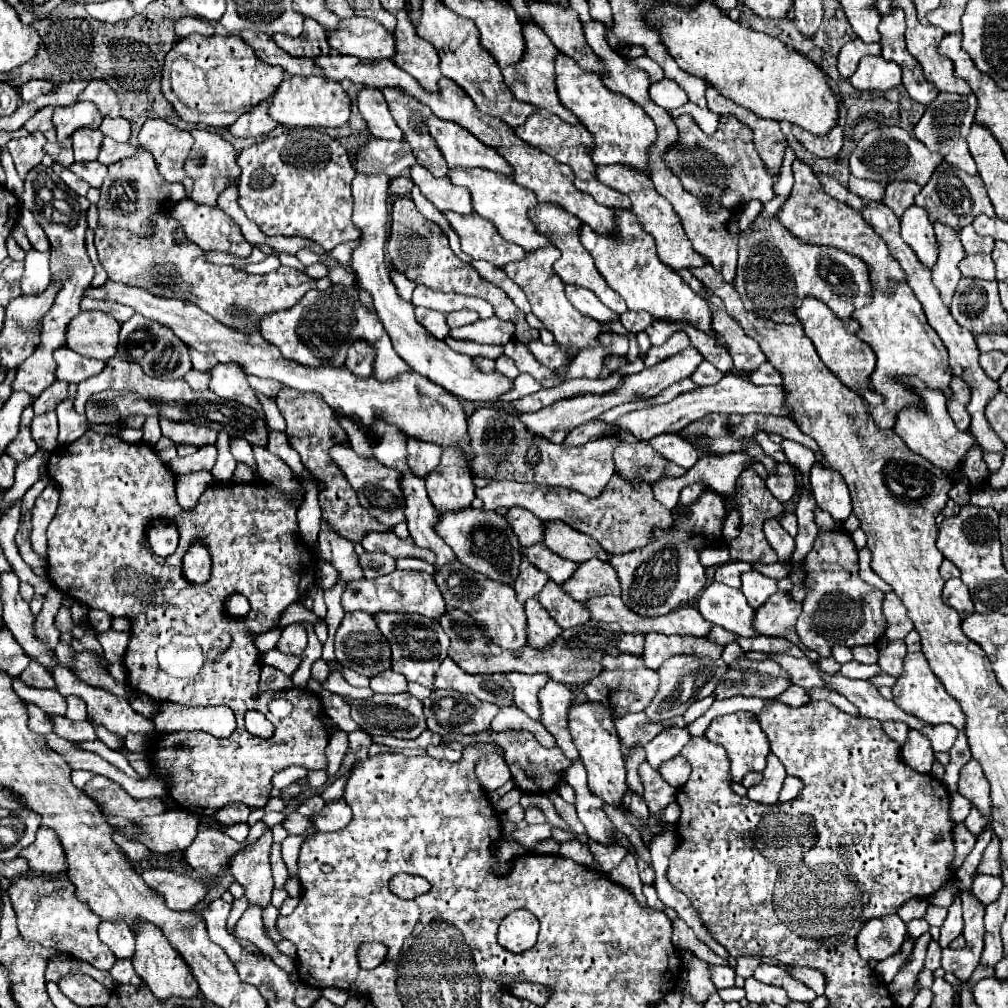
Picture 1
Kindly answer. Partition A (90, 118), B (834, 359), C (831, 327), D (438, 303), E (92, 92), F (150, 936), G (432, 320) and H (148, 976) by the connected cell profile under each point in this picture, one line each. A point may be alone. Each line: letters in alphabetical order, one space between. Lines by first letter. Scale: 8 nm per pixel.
A
B C
D
E
F H
G

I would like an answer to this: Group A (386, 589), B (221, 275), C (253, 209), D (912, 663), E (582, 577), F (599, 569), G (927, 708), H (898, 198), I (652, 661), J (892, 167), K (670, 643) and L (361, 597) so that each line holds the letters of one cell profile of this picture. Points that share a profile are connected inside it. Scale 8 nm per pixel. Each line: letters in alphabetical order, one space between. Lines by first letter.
A L
B
C
D G
E F
H
I K
J

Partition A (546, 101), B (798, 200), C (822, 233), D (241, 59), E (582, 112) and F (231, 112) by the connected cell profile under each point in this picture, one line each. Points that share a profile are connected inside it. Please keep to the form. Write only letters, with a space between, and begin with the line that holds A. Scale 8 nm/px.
A
B C
D F
E

